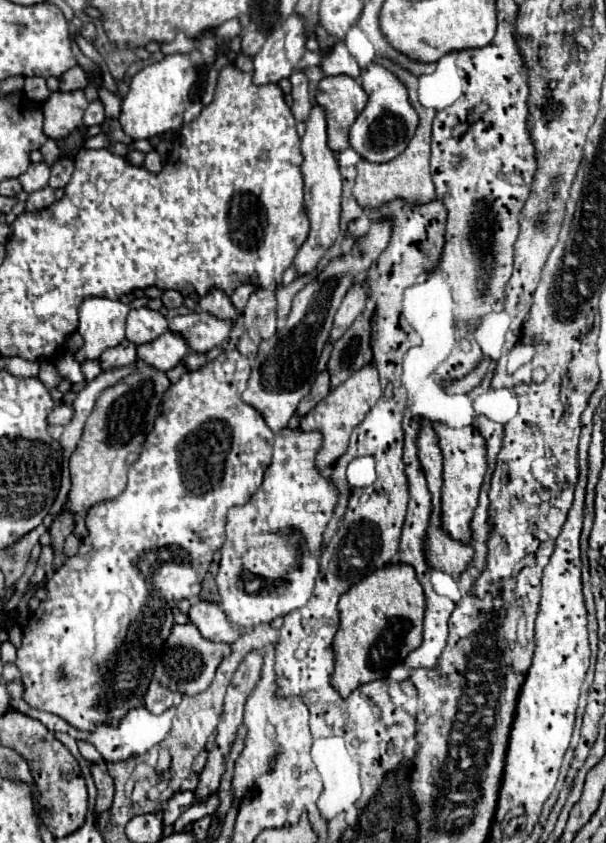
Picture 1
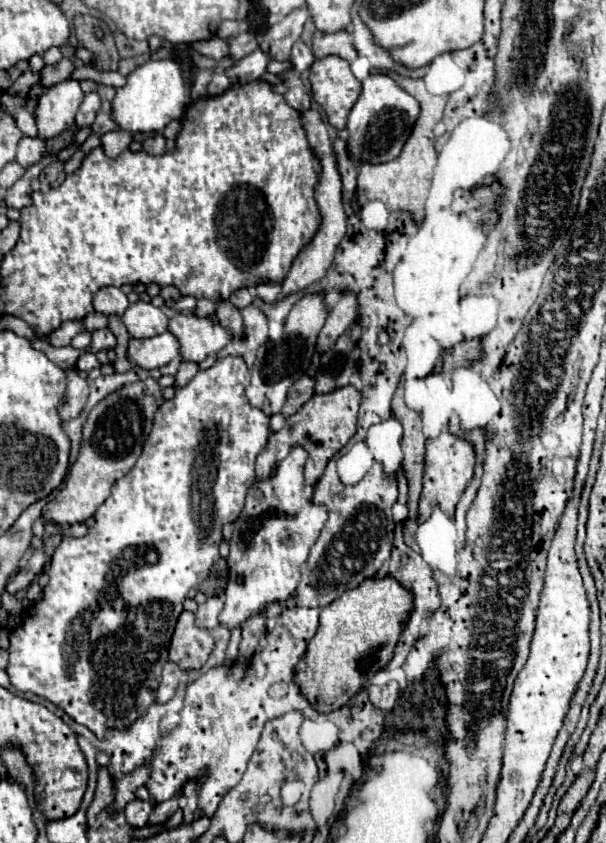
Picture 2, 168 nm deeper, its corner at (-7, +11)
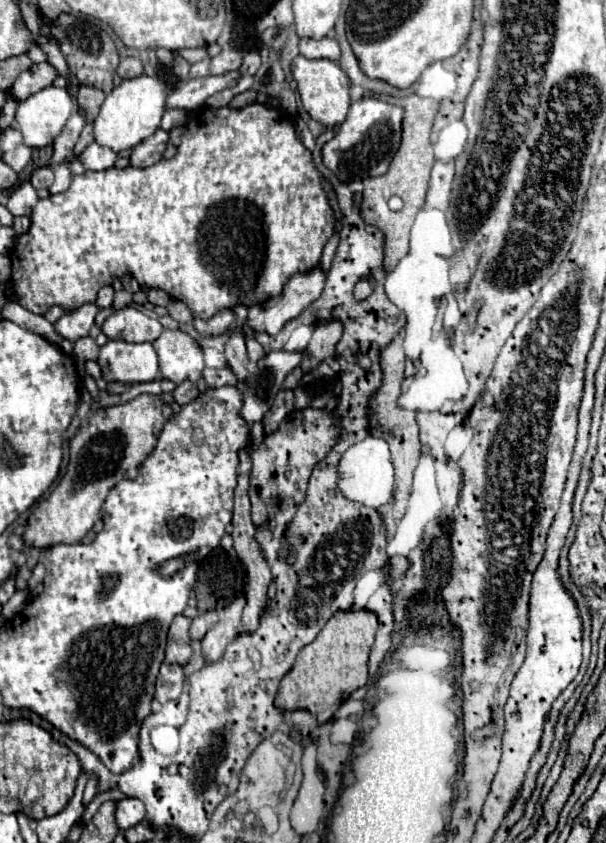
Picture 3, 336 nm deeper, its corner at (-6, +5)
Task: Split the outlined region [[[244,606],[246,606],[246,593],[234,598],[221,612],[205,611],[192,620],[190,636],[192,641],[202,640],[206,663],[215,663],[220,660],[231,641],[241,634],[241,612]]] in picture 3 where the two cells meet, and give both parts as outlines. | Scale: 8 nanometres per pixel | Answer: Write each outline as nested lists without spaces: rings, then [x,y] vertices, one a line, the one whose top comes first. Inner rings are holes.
[[[246,593],[237,596],[220,612],[220,619],[202,638],[202,650],[206,663],[220,660],[231,641],[240,635],[241,612],[246,606]]]
[[[218,610],[205,611],[199,613],[196,618],[192,620],[190,626],[190,636],[192,641],[202,640],[205,633],[208,632],[220,619],[220,612]]]

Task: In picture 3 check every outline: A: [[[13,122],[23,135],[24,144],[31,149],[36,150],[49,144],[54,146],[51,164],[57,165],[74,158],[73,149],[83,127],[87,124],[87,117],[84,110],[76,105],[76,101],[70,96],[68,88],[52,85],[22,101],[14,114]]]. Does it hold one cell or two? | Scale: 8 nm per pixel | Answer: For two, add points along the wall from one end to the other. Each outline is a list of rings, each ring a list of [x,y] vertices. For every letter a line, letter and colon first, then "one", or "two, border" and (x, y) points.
A: two, border (76, 105), (64, 125), (52, 144)

